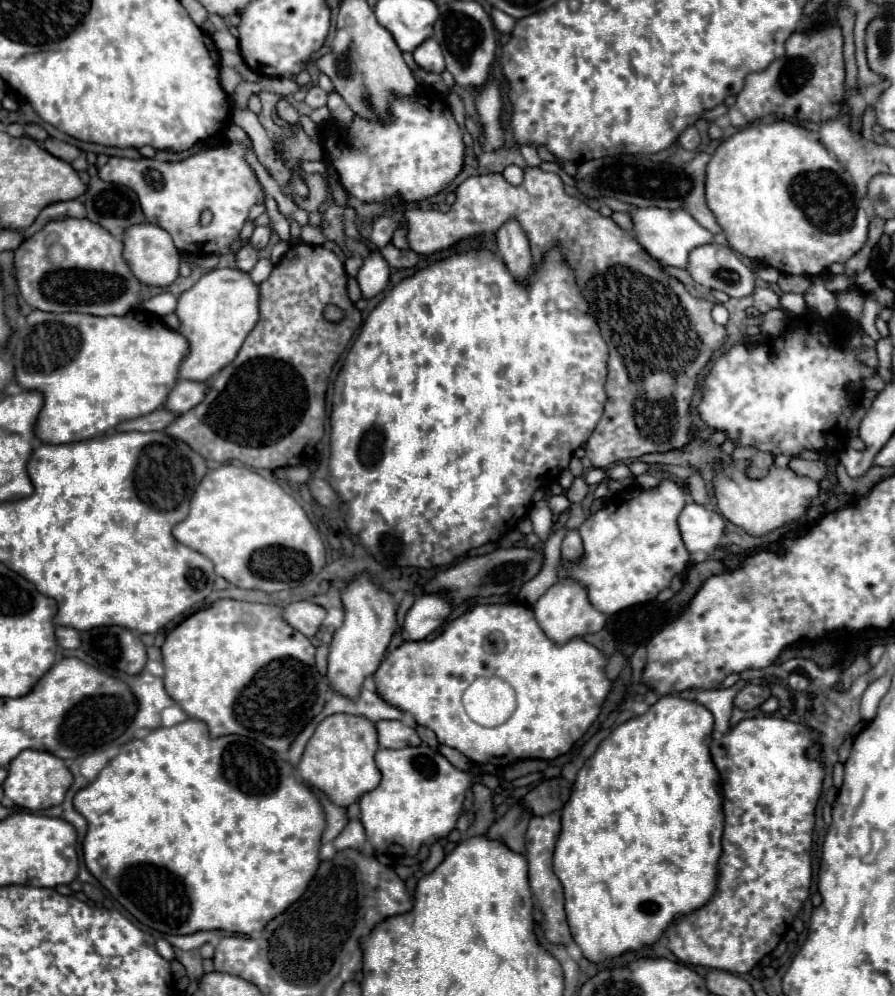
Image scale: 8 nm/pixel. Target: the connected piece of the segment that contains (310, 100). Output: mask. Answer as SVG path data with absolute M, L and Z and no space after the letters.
M312 85L310 89L308 89L308 93L306 93L306 99L304 99L304 103L308 105L308 107L312 107L312 109L318 109L318 107L324 107L326 105L326 93L318 87L318 85Z

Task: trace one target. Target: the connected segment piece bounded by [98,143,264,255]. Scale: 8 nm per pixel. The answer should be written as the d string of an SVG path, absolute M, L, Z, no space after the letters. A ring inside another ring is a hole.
M226 143L226 147L214 147L198 151L196 155L178 163L160 163L156 159L122 159L110 157L110 161L98 169L100 179L126 185L136 191L140 207L148 223L166 229L180 253L202 255L230 253L232 243L238 239L240 229L248 217L248 211L256 203L264 203L262 187L244 161L244 147L238 143ZM212 209L212 225L200 225L200 213Z

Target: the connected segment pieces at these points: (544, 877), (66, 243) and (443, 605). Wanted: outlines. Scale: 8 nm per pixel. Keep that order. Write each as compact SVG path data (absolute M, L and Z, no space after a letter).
M550 813L544 817L532 817L528 831L526 831L526 859L528 859L528 879L530 879L532 895L544 913L544 919L542 919L544 935L550 943L568 945L572 941L572 935L570 935L570 927L566 923L566 913L564 913L564 893L562 893L560 879L552 871L552 853L554 853L558 835L560 835L560 815L558 813Z
M88 219L50 221L16 249L18 289L28 305L42 311L126 315L140 299L140 281L122 259L122 241Z
M440 593L420 595L408 609L404 619L404 635L410 641L422 641L430 635L452 611L448 597Z

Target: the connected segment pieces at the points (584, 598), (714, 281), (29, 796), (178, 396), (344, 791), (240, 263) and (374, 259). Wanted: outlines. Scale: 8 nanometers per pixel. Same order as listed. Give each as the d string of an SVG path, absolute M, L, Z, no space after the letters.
M564 579L560 583L552 585L546 591L546 595L542 595L534 603L534 615L536 615L538 625L546 633L546 637L556 645L564 645L572 637L584 637L584 635L598 633L606 623L606 617L590 605L586 589L580 587L576 581L570 581L570 579Z
M708 243L708 245L700 245L696 249L692 249L692 253L688 255L688 265L686 271L690 273L690 277L708 287L708 289L718 289L728 293L730 297L746 297L754 291L754 273L752 269L728 247L728 245L718 245L718 243Z
M26 749L16 759L10 761L8 777L2 789L4 789L4 795L14 801L14 805L24 807L28 811L42 811L42 809L60 805L64 801L64 795L70 783L72 783L72 773L68 771L68 767L60 757L54 757L52 753Z
M178 381L162 407L172 409L172 413L176 413L176 415L182 415L204 399L204 387L206 387L206 383Z
M336 713L326 717L310 737L296 775L314 791L322 791L334 805L348 807L356 803L364 793L372 791L380 783L380 771L374 763L378 751L378 733L372 721L364 717Z
M246 245L236 253L236 267L240 271L248 273L256 265L256 261L258 261L258 251L252 245Z
M378 249L370 251L370 255L366 257L364 265L356 275L362 297L372 299L374 295L378 295L388 285L388 275L390 275L390 265L382 257L382 253Z

